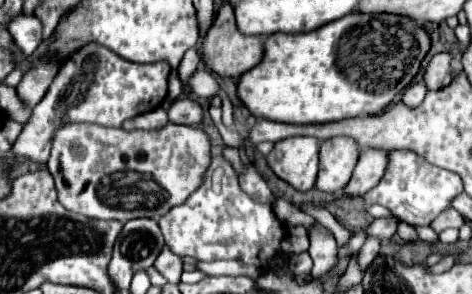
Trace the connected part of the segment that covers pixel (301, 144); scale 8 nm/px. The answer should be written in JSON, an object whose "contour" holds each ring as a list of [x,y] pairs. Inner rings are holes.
{"contour":[[[294,136],[274,144],[266,156],[272,172],[300,192],[314,188],[318,174],[318,140],[310,136]]]}

